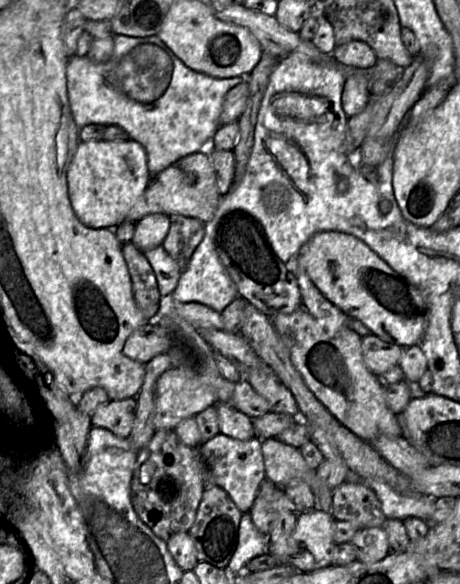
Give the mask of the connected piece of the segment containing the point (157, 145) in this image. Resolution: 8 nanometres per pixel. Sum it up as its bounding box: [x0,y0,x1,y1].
[66,35,246,179]

